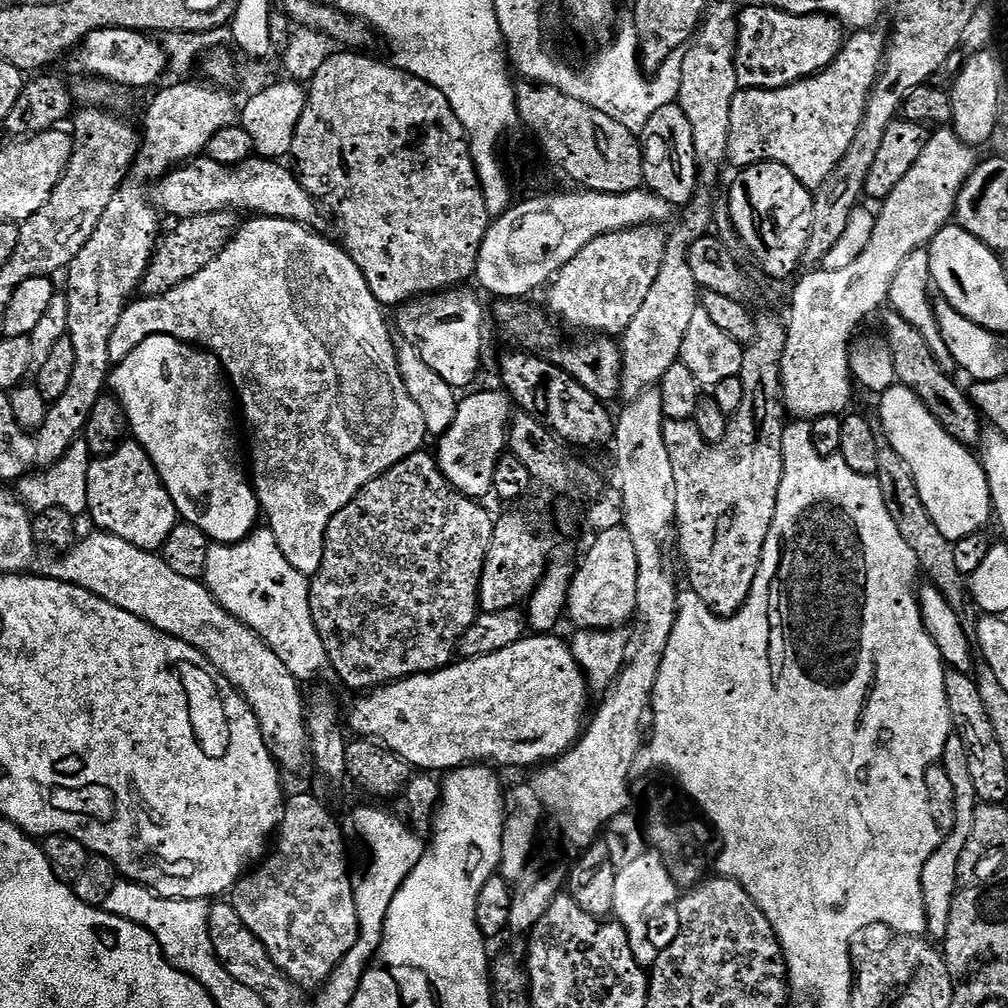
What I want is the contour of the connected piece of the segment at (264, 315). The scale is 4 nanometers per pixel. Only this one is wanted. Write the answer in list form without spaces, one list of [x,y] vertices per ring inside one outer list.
[[[273,216],[248,218],[239,225],[232,241],[194,278],[174,286],[161,296],[144,296],[136,298],[125,308],[122,318],[118,318],[118,326],[114,326],[114,334],[110,334],[110,358],[113,365],[118,365],[135,350],[146,338],[151,336],[173,336],[186,344],[199,346],[220,359],[227,379],[234,389],[242,420],[248,423],[252,431],[252,468],[250,479],[252,489],[260,503],[260,511],[266,521],[266,527],[274,534],[282,554],[286,554],[286,562],[294,566],[303,576],[315,576],[318,566],[322,566],[324,553],[324,535],[330,526],[330,518],[342,510],[357,494],[374,478],[378,478],[386,470],[390,470],[402,458],[421,451],[425,447],[424,440],[428,436],[426,426],[422,422],[422,414],[410,394],[406,394],[406,386],[400,377],[400,367],[396,357],[397,341],[392,340],[393,329],[390,320],[384,317],[385,309],[374,298],[370,286],[364,277],[365,269],[355,259],[351,260],[342,249],[320,236],[315,236],[311,227],[295,224],[293,220],[275,220]]]

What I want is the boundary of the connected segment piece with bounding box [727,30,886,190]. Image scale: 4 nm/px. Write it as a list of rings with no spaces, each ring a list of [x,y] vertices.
[[[856,30],[845,39],[844,47],[817,76],[808,76],[785,88],[745,88],[737,92],[730,106],[730,134],[728,138],[729,165],[736,164],[737,169],[748,168],[752,164],[781,164],[794,174],[810,190],[822,186],[824,179],[838,166],[842,154],[850,148],[854,134],[864,117],[864,110],[876,78],[880,74],[880,66],[884,63],[886,47],[885,33],[877,30]]]

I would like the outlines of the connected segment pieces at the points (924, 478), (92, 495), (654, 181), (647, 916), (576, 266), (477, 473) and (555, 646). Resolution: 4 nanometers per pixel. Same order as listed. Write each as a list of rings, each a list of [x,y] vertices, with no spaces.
[[[893,386],[887,388],[879,400],[879,427],[884,429],[890,446],[902,454],[902,462],[912,471],[922,506],[926,506],[930,518],[934,518],[934,526],[953,542],[983,533],[984,527],[993,523],[994,515],[987,476],[977,453],[946,434],[934,414],[926,410],[913,392]]]
[[[125,439],[116,449],[107,456],[95,457],[88,465],[88,481],[86,482],[86,494],[88,495],[87,515],[97,529],[101,532],[109,532],[126,542],[130,542],[139,548],[145,548],[147,552],[156,552],[163,549],[166,538],[170,538],[170,530],[178,522],[178,513],[154,462],[148,456],[148,451],[135,439]]]
[[[672,103],[655,111],[642,133],[644,157],[644,184],[647,191],[655,192],[668,204],[683,206],[691,202],[698,191],[698,165],[694,150],[694,134],[686,114],[682,114],[679,103]]]
[[[643,851],[636,859],[622,864],[616,873],[614,884],[613,915],[627,932],[635,961],[646,970],[656,964],[659,945],[650,938],[650,924],[666,908],[671,909],[679,899],[680,890],[658,852]]]
[[[643,224],[641,228],[607,232],[582,246],[547,285],[547,311],[553,317],[561,316],[572,328],[585,328],[585,333],[619,337],[634,322],[634,314],[638,314],[650,286],[654,286],[664,257],[664,230]]]
[[[503,391],[476,392],[463,397],[458,406],[458,414],[444,435],[439,437],[440,452],[438,463],[442,474],[464,496],[484,498],[492,492],[494,470],[500,457],[505,455],[508,442],[508,426],[514,408]]]
[[[528,634],[523,640],[514,642],[514,646],[506,646],[506,650],[498,650],[494,654],[479,656],[473,660],[467,658],[457,659],[448,665],[447,668],[440,668],[437,672],[423,672],[417,676],[410,676],[407,680],[396,680],[392,684],[386,684],[383,688],[371,689],[352,708],[352,713],[346,718],[346,724],[356,731],[355,735],[360,738],[375,738],[384,747],[391,750],[395,756],[401,756],[409,766],[416,770],[423,770],[428,774],[447,773],[454,768],[463,768],[466,764],[484,764],[497,766],[501,764],[504,768],[528,768],[543,765],[551,762],[558,756],[563,756],[582,735],[582,729],[586,724],[584,711],[588,708],[588,695],[590,689],[588,680],[584,676],[583,670],[578,666],[574,658],[571,647],[564,644],[556,637],[556,634]]]

